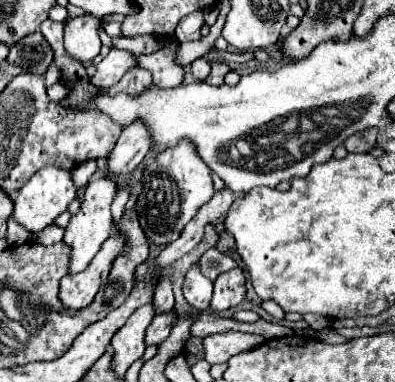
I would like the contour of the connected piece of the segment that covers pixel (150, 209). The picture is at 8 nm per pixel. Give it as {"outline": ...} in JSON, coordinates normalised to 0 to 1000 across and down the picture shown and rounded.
{"outline":[[[461,364],[451,380],[415,390],[395,406],[390,427],[365,442],[359,505],[349,510],[349,568],[354,589],[390,641],[435,636],[466,599],[466,589],[496,563],[506,537],[516,537],[542,510],[537,448],[501,406],[496,380],[481,364]]]}

